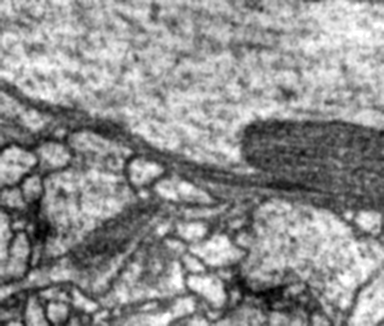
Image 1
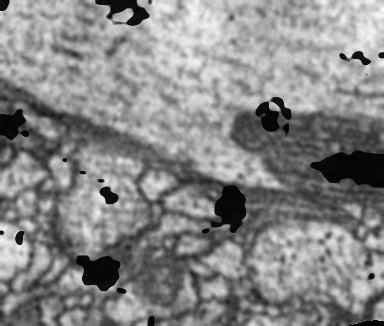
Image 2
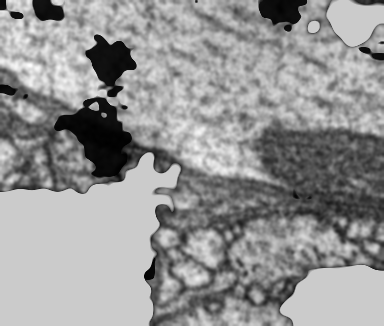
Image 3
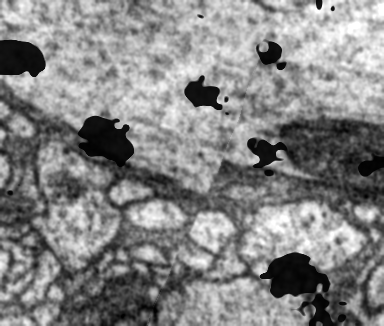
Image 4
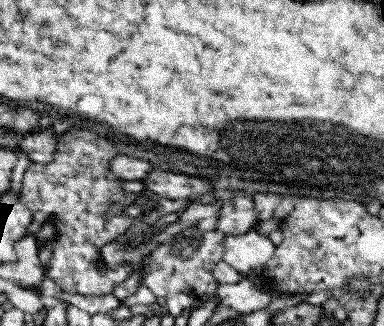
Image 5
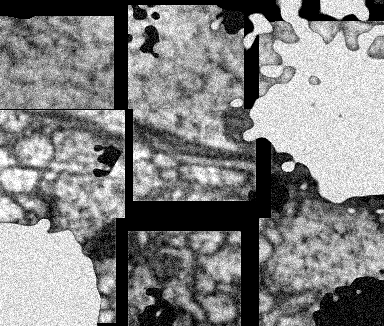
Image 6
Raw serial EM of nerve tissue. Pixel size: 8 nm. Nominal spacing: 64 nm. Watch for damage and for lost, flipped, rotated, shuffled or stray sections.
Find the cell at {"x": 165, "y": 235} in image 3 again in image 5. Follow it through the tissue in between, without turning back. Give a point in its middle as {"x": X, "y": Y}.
{"x": 236, "y": 222}

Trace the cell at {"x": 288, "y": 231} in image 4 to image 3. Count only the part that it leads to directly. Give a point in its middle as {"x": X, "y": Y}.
{"x": 276, "y": 248}

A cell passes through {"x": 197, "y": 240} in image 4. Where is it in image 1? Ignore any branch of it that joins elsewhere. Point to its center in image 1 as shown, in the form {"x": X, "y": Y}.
{"x": 218, "y": 251}

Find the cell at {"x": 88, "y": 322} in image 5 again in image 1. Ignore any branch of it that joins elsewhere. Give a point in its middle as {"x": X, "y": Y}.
{"x": 57, "y": 313}

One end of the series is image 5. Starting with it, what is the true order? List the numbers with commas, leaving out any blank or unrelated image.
5, 6, 1, 2, 3, 4

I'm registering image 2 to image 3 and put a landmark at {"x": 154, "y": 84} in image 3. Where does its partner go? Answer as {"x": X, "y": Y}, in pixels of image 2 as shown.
{"x": 138, "y": 72}

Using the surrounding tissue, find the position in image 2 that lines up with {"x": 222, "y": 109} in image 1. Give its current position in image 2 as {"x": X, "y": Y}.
{"x": 206, "y": 97}

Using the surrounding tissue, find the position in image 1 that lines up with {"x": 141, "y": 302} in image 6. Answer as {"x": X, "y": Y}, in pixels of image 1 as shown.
{"x": 138, "y": 287}

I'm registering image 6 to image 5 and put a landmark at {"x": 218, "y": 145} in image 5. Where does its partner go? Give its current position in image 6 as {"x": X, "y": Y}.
{"x": 224, "y": 128}

